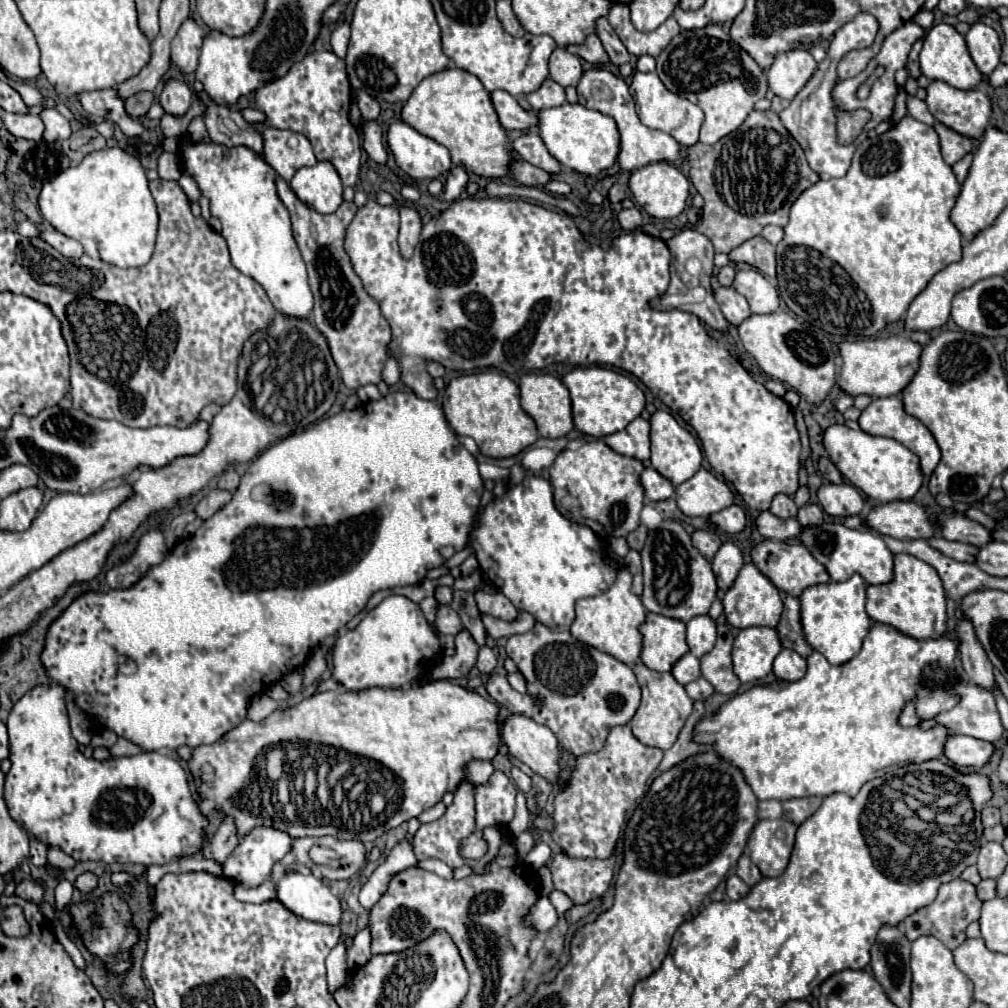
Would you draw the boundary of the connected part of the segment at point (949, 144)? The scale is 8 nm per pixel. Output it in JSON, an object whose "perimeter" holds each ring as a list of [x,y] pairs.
{"perimeter":[[[934,123],[934,129],[940,137],[940,147],[942,147],[942,157],[948,165],[954,165],[958,159],[962,159],[970,149],[972,149],[972,141],[956,131],[952,131],[950,127],[942,125],[942,123]]]}

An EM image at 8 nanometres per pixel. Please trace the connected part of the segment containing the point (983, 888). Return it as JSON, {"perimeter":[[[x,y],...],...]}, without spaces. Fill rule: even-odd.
{"perimeter":[[[984,879],[984,881],[980,881],[976,889],[978,889],[978,897],[980,897],[982,901],[990,901],[990,899],[996,897],[996,881],[994,881],[994,879]]]}

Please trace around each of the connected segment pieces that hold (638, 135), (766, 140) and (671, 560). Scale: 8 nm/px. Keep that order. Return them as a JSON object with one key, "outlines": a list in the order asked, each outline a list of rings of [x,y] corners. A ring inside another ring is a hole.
{"outlines":[[[[594,67],[590,71],[584,71],[582,81],[578,83],[578,103],[584,105],[586,109],[596,109],[604,115],[614,117],[618,129],[620,129],[620,155],[618,155],[618,165],[626,171],[636,171],[644,165],[650,163],[658,163],[658,161],[666,161],[674,167],[682,167],[682,155],[680,155],[680,145],[678,141],[664,133],[664,131],[656,131],[650,129],[646,125],[642,125],[642,121],[638,119],[636,107],[634,107],[634,99],[630,95],[628,85],[624,83],[622,77],[612,75],[610,71],[602,71],[602,67]]],[[[752,111],[736,131],[722,137],[718,143],[714,145],[698,143],[694,145],[694,149],[688,149],[688,161],[690,161],[690,179],[696,191],[706,201],[696,231],[700,231],[712,241],[716,253],[730,253],[750,237],[760,235],[760,231],[770,223],[784,227],[792,203],[820,179],[806,163],[800,143],[786,131],[786,127],[782,125],[782,121],[774,111]]],[[[666,519],[660,523],[658,529],[648,531],[648,539],[642,549],[642,567],[644,567],[642,603],[652,613],[688,623],[696,615],[706,615],[712,601],[716,599],[718,585],[712,565],[694,547],[690,533],[682,527],[680,521]]]]}

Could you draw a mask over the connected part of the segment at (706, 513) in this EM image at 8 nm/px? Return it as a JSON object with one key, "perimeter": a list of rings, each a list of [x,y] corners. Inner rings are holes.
{"perimeter":[[[700,469],[692,479],[676,487],[676,503],[688,517],[710,517],[734,503],[730,487],[710,471]]]}

